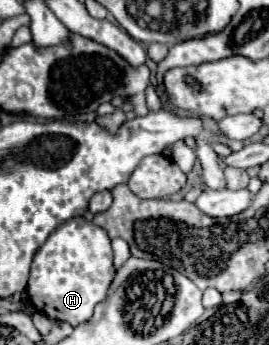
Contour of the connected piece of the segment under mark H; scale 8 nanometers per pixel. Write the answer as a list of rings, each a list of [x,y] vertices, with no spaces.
[[[83,216],[71,218],[63,222],[49,238],[47,242],[35,252],[35,258],[31,262],[31,276],[29,276],[29,302],[49,318],[69,322],[71,326],[77,326],[81,322],[87,322],[93,316],[93,308],[107,296],[107,288],[115,276],[113,266],[113,252],[111,252],[111,240],[107,232],[93,222],[85,220]]]

